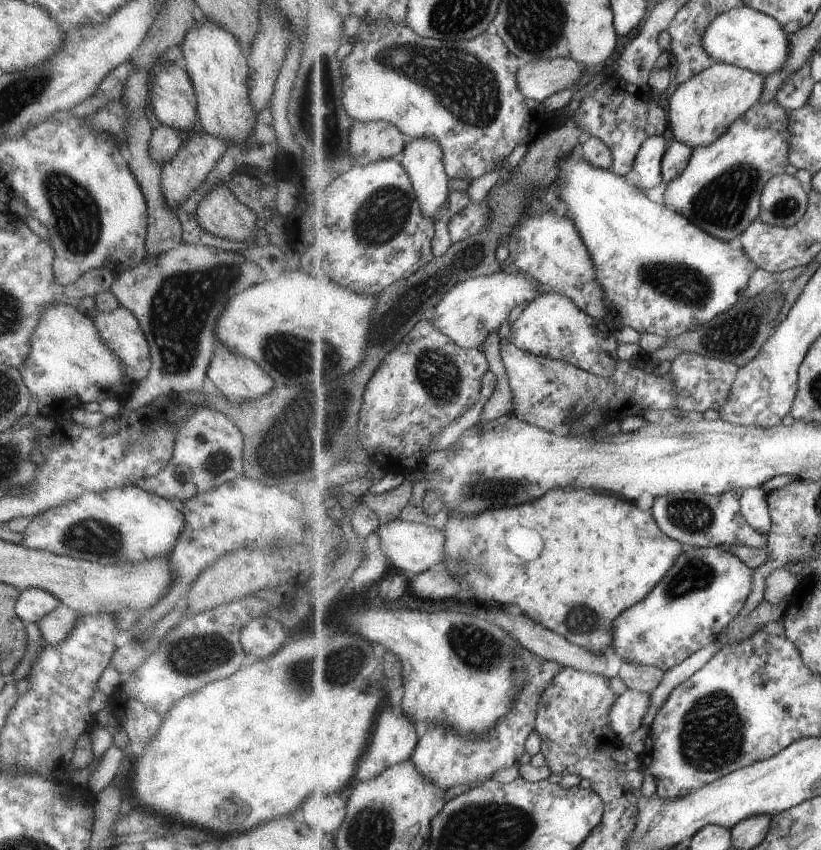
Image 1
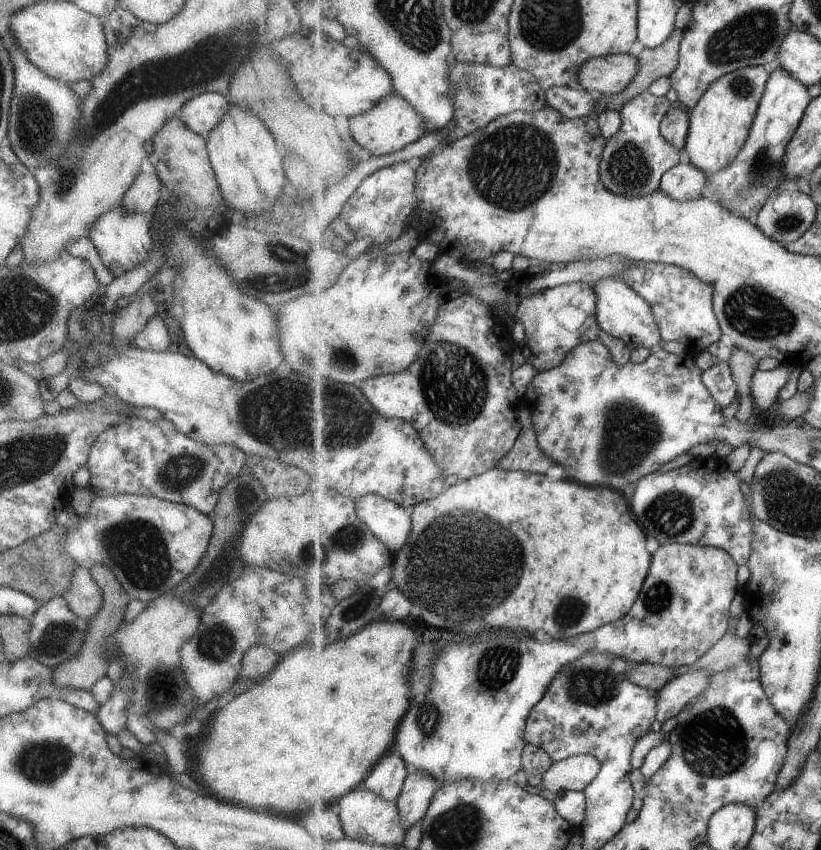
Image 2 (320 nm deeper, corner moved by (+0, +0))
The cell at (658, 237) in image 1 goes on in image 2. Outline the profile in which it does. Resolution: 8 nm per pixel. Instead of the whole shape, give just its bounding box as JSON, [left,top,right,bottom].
[621,260,723,356]

